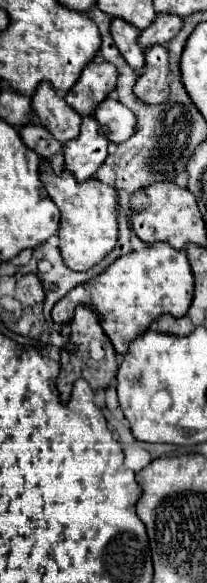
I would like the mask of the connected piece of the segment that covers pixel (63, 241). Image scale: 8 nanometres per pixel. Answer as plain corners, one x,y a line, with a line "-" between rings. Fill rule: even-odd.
48,160
40,164
40,180
46,192
50,194
50,198
60,208
58,238
60,238
60,252
62,252
66,266
80,272
80,270
88,270
90,266
96,266
98,262
102,262
118,242
118,216
116,216
118,192
112,186
100,182
98,178
76,182
70,170
64,170
58,176
54,174

